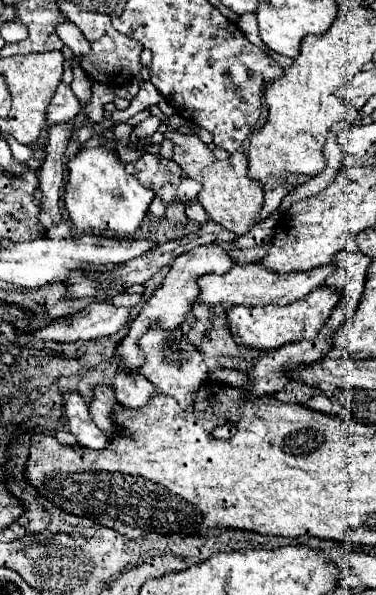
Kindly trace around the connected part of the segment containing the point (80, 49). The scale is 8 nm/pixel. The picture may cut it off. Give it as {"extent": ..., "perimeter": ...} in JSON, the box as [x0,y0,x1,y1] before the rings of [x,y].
{"extent":[56,20,90,56],"perimeter":[[[64,20],[62,24],[56,26],[56,34],[58,38],[72,48],[74,56],[84,56],[90,52],[90,42],[86,42],[86,38],[80,34],[80,30],[70,22],[70,20]]]}

